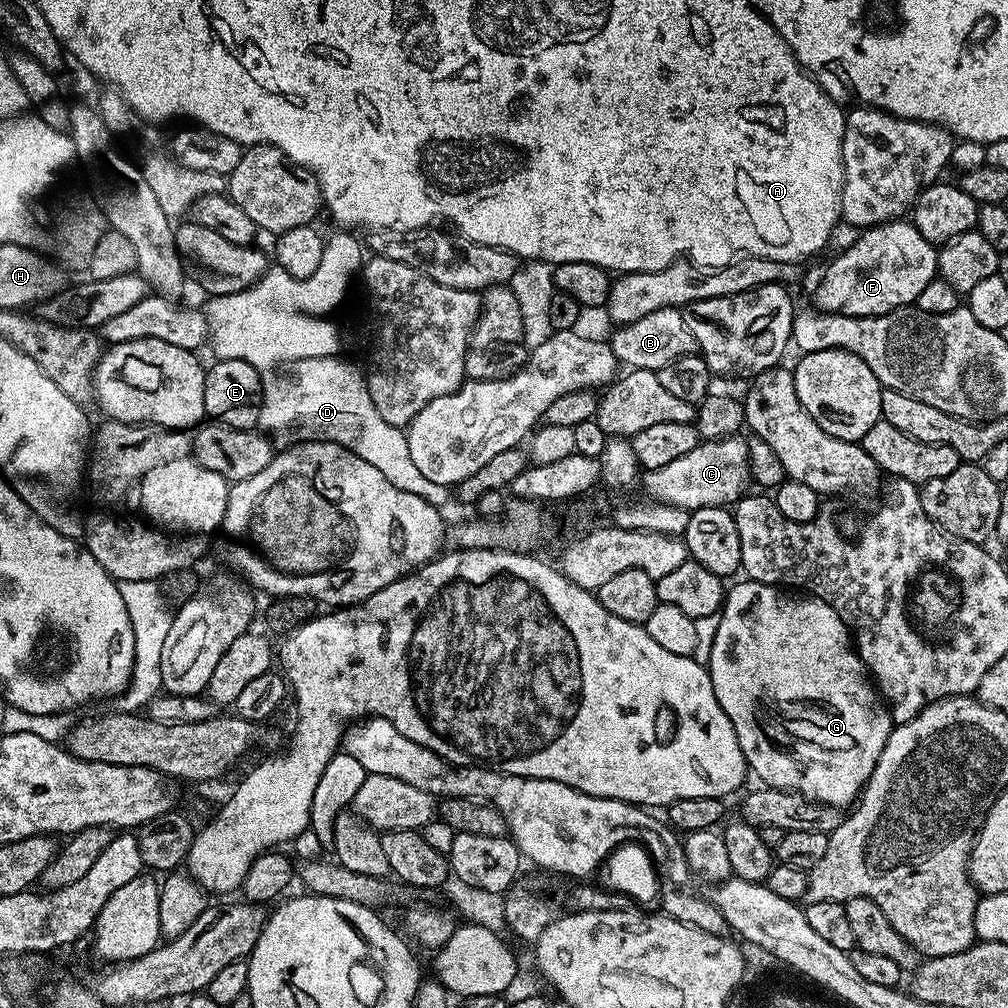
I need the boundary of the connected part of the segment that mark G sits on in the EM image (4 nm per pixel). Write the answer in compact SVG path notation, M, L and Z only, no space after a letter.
M747 578L737 579L736 582L733 588L731 585L727 589L724 607L718 613L718 634L714 634L714 646L710 650L706 667L708 677L712 679L714 694L718 698L718 706L722 706L726 718L730 718L734 726L734 734L738 734L738 746L742 746L742 754L746 758L751 775L757 776L760 779L759 783L769 788L796 792L799 796L816 801L817 804L829 804L831 808L847 809L847 804L851 805L864 791L864 786L868 783L870 774L886 746L886 738L892 733L894 725L889 705L882 699L877 685L870 679L868 667L860 661L860 654L854 647L848 627L825 600L807 594L788 594L792 596L784 596L780 600L779 594L776 593L779 591L771 584Z

